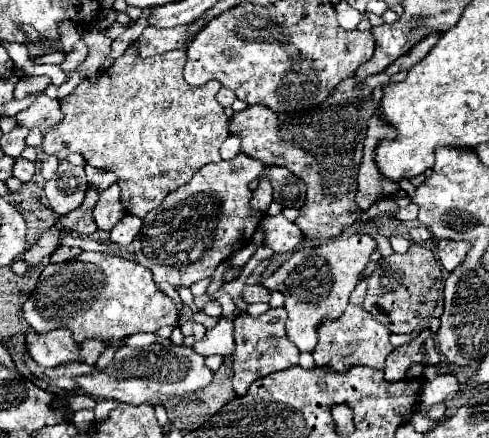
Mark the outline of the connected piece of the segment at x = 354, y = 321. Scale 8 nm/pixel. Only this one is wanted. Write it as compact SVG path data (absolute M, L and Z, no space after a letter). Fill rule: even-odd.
M348 306L346 312L336 320L324 320L318 330L318 344L312 352L316 366L330 366L338 372L346 372L352 366L384 368L386 356L394 350L390 344L390 332L376 322L362 306Z

